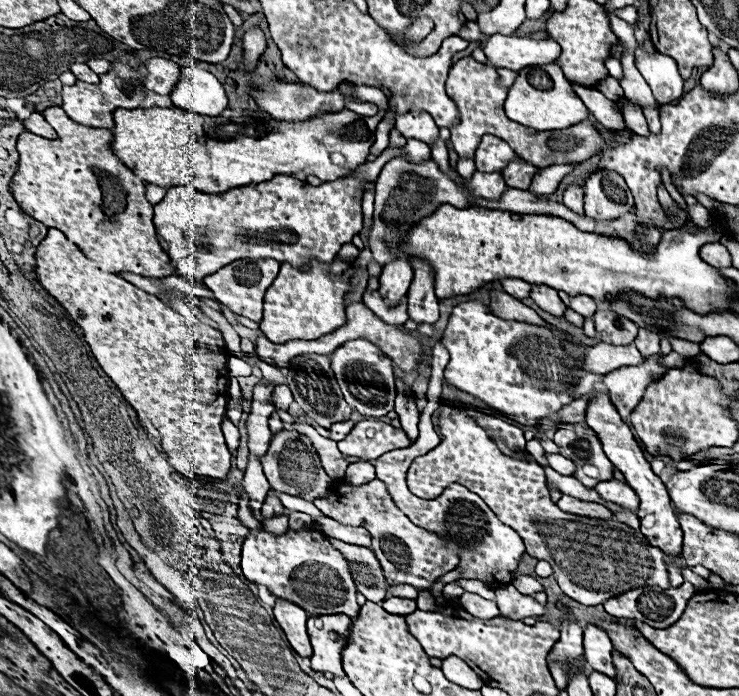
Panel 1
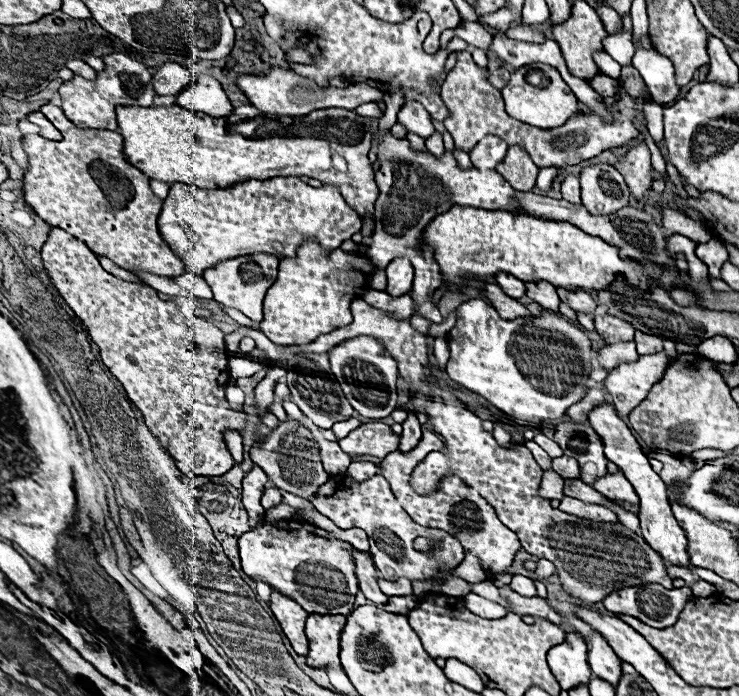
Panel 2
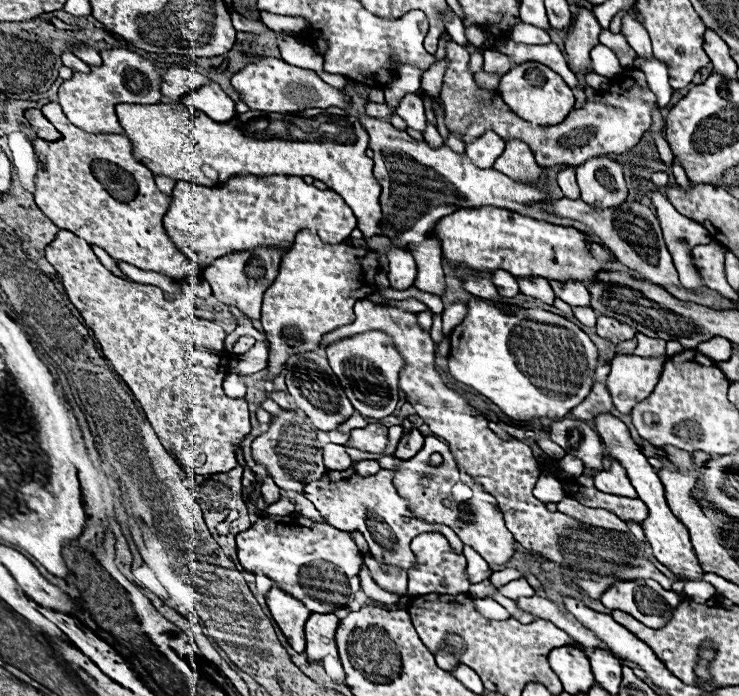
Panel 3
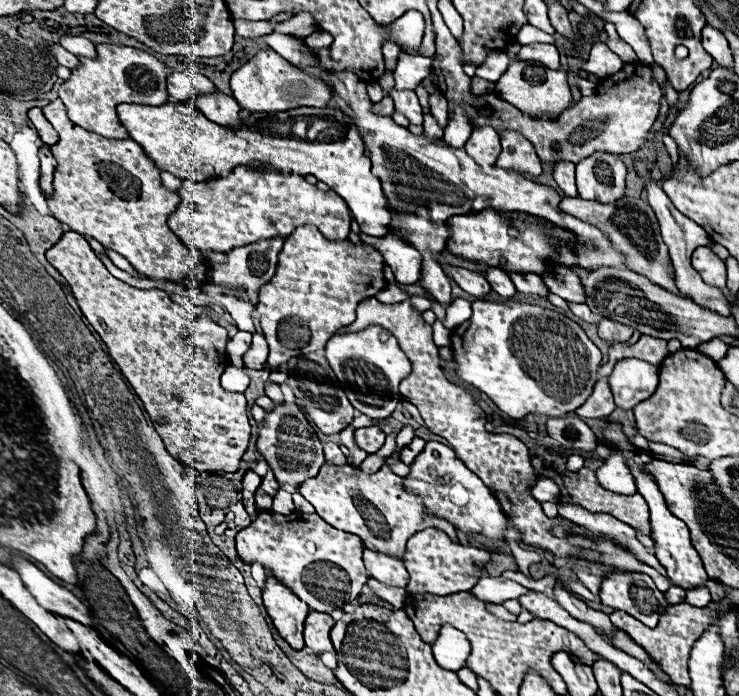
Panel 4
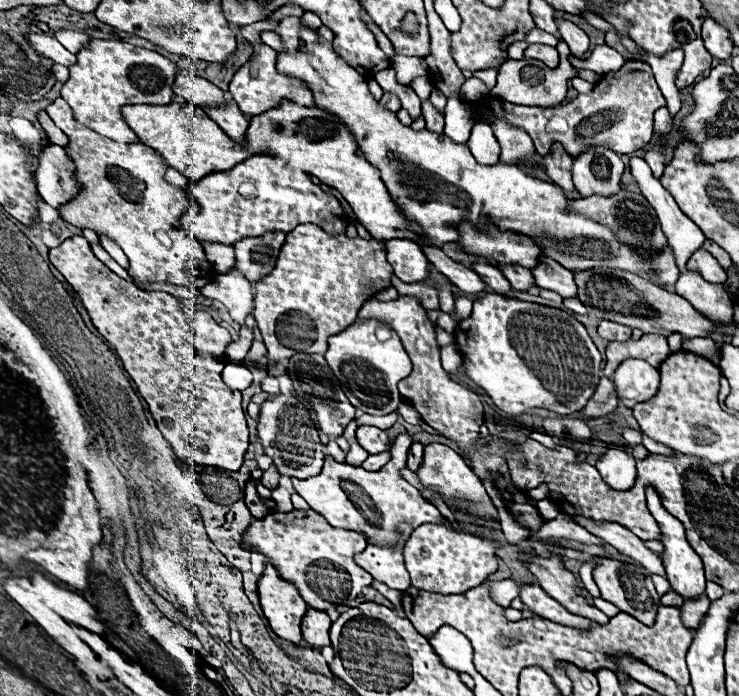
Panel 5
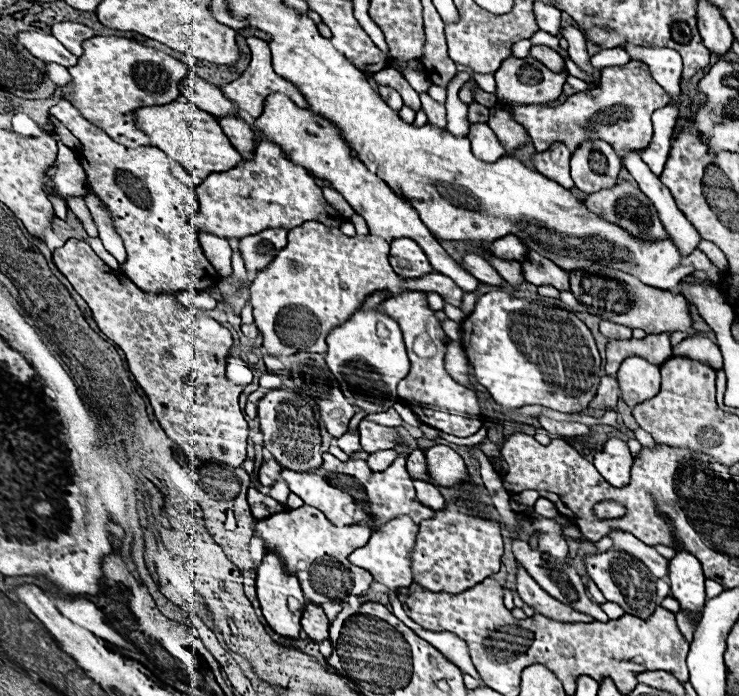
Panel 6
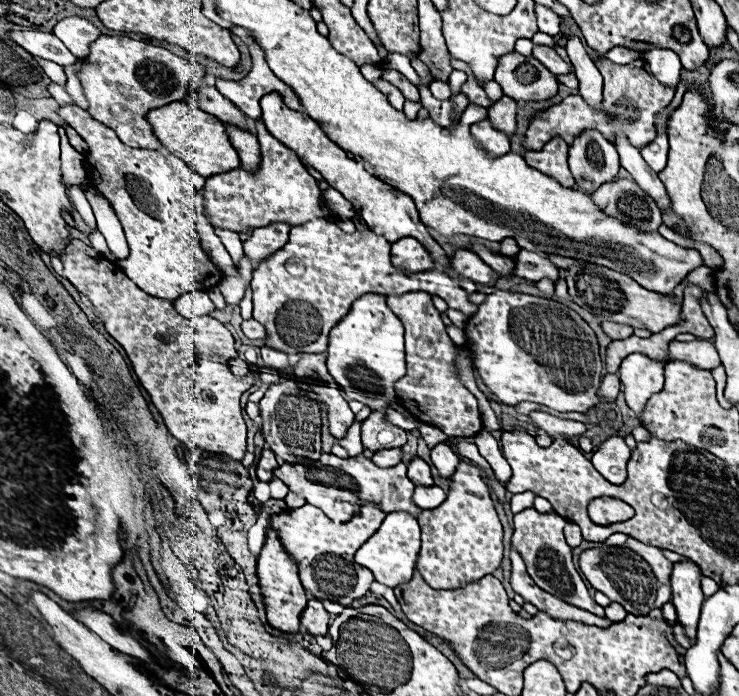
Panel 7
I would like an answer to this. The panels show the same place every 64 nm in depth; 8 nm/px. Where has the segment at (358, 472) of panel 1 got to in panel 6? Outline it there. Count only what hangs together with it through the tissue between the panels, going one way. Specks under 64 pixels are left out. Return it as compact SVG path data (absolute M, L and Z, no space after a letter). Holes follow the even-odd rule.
M388 450L388 452L374 452L368 456L366 464L372 470L380 470L380 468L388 468L388 464L392 464L392 460L396 458L396 450Z

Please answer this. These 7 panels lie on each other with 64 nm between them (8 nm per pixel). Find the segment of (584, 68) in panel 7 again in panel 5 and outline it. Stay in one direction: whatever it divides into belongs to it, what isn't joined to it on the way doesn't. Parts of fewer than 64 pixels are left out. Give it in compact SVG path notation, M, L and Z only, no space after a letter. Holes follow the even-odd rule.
M556 10L556 24L558 24L560 38L570 46L572 54L574 56L582 56L588 50L588 36L586 36L586 32L580 30L576 24L564 20L560 10Z

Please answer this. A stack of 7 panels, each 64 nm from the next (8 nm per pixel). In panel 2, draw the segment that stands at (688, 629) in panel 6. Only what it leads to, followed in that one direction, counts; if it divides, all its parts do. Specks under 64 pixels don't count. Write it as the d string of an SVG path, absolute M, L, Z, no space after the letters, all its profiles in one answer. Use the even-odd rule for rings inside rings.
M698 580L698 582L690 584L690 588L692 588L692 592L694 592L694 596L696 596L696 598L708 598L710 594L714 594L714 592L716 592L716 588L714 588L712 584L702 582L702 580Z

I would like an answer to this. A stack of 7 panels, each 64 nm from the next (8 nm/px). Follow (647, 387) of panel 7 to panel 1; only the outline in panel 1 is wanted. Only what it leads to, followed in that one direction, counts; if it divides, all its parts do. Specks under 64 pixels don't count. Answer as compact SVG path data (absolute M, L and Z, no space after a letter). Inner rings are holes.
M650 356L648 364L642 364L640 368L620 368L604 376L610 400L622 418L628 418L632 414L644 396L644 388L663 374L664 368L656 364L656 356Z

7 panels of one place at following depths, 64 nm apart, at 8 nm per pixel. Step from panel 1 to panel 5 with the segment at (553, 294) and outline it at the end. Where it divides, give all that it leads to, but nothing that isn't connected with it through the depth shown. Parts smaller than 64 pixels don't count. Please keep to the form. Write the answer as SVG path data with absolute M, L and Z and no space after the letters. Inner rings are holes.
M500 264L498 268L504 272L504 276L508 278L508 282L512 284L514 290L526 292L526 290L530 290L534 286L532 272L524 270L524 268L516 268L516 266L504 266L504 264Z

